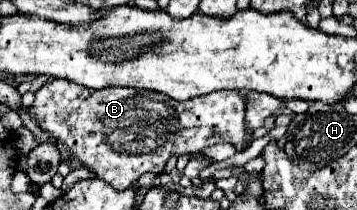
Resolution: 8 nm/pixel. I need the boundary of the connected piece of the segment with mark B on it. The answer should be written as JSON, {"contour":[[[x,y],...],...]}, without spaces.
{"contour":[[[50,80],[36,92],[36,100],[30,108],[30,114],[36,116],[40,128],[50,132],[58,142],[66,144],[68,150],[86,168],[94,170],[98,178],[108,182],[114,190],[130,188],[146,172],[162,174],[172,154],[180,156],[200,152],[218,142],[228,142],[236,150],[244,150],[252,142],[252,132],[248,132],[246,128],[246,96],[236,90],[218,90],[202,98],[190,98],[186,102],[178,102],[154,90],[142,90],[142,88],[86,90],[86,86],[74,86],[74,82]]]}

